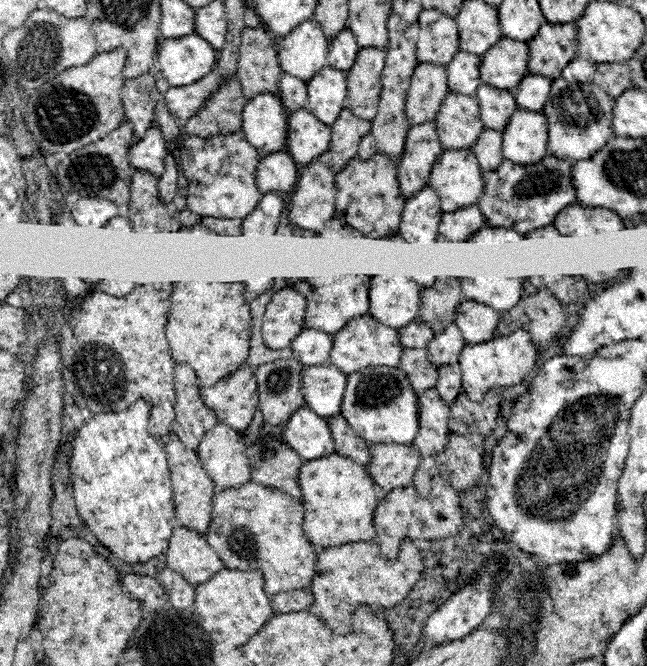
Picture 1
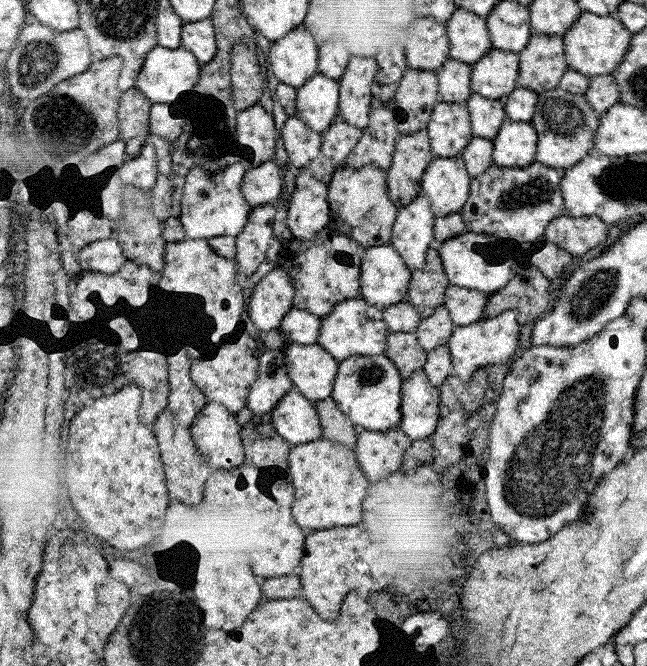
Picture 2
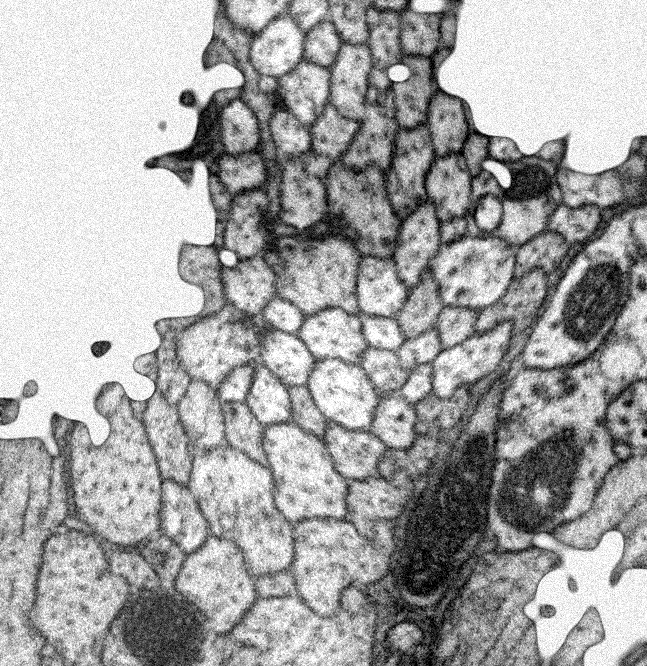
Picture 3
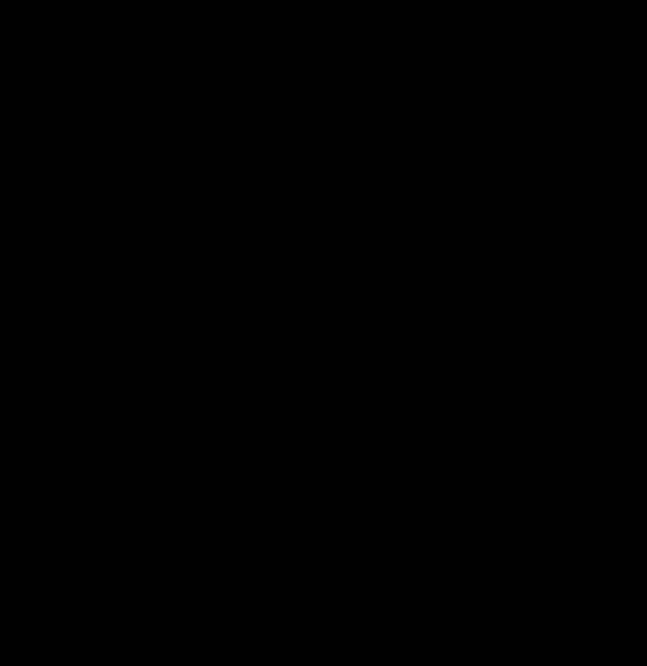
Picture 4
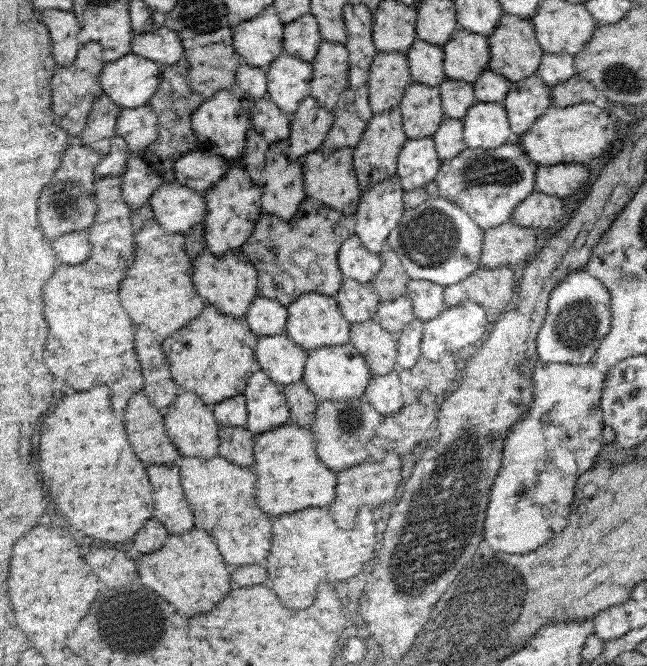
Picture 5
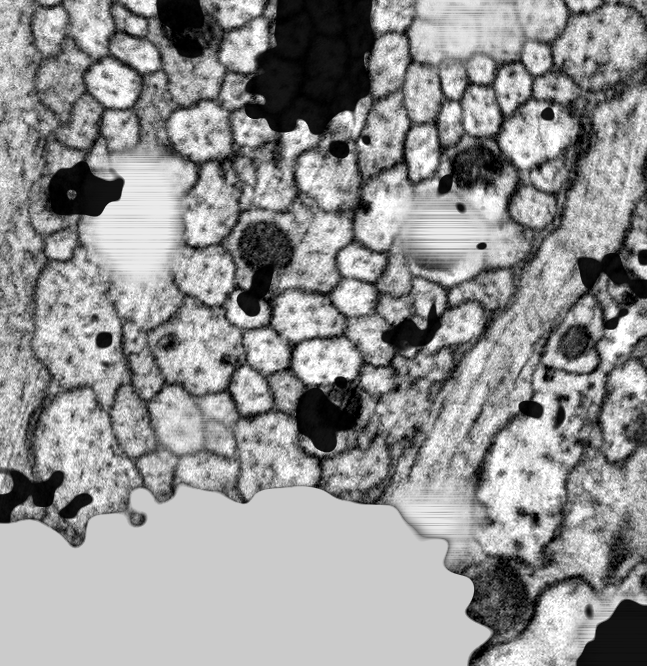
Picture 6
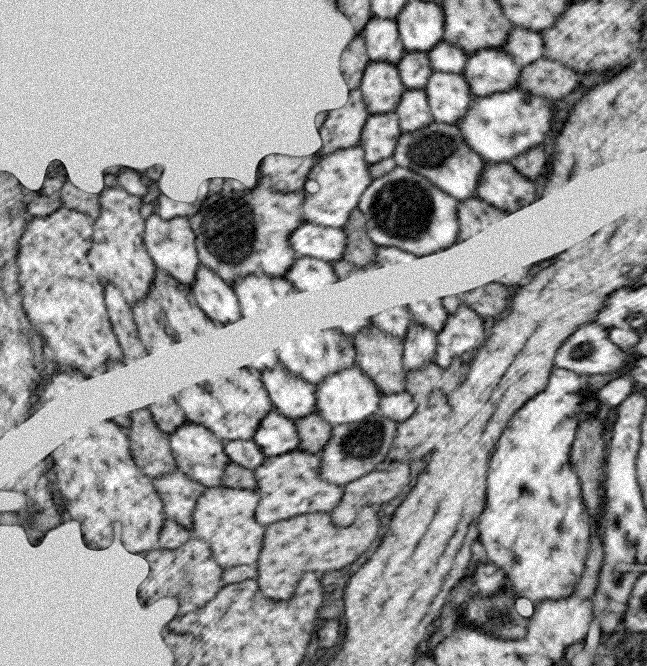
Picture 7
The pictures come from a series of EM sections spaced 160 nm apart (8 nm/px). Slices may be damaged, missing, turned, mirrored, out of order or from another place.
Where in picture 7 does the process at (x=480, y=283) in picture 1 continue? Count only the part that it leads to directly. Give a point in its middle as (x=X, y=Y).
(x=413, y=214)

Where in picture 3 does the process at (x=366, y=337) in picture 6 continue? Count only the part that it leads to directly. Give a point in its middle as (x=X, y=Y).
(x=382, y=367)

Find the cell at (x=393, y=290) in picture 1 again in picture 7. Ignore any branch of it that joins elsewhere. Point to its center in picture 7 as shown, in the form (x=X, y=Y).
(x=314, y=240)

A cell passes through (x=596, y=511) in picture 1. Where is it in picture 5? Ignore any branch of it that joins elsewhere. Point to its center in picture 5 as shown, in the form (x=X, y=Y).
(x=644, y=260)

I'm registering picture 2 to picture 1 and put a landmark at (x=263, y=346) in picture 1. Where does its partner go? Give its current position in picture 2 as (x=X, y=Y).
(x=263, y=328)

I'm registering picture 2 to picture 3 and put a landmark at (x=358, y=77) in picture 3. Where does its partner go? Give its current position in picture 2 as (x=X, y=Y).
(x=355, y=84)

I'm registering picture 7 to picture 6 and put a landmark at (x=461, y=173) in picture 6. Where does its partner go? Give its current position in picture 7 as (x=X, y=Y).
(x=435, y=158)

